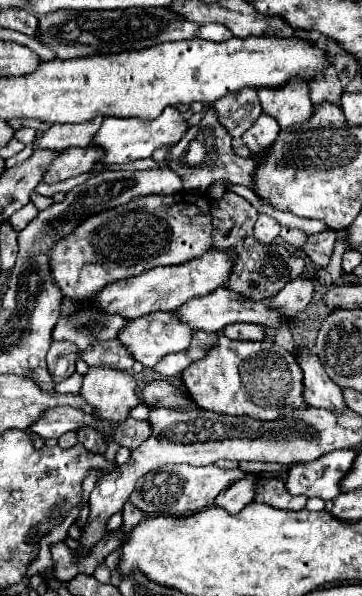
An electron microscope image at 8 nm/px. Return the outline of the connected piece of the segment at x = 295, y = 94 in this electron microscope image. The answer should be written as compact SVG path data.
M291 78L283 90L257 90L265 114L273 116L281 128L305 122L313 104L309 100L309 86L301 78Z

